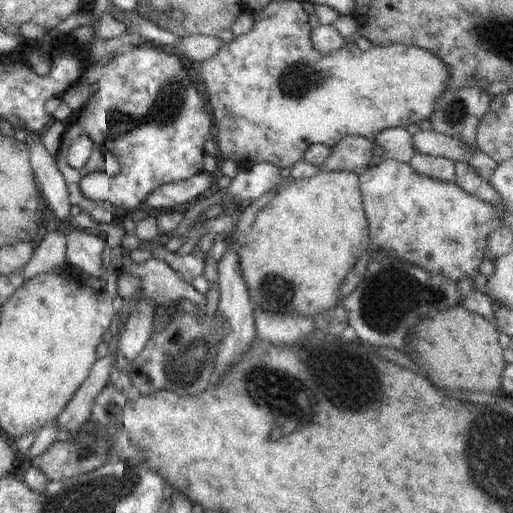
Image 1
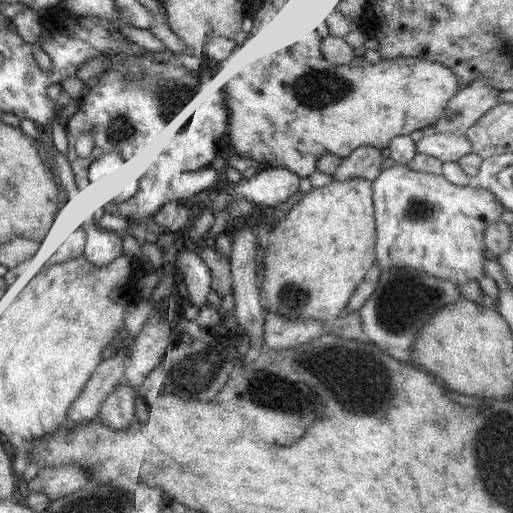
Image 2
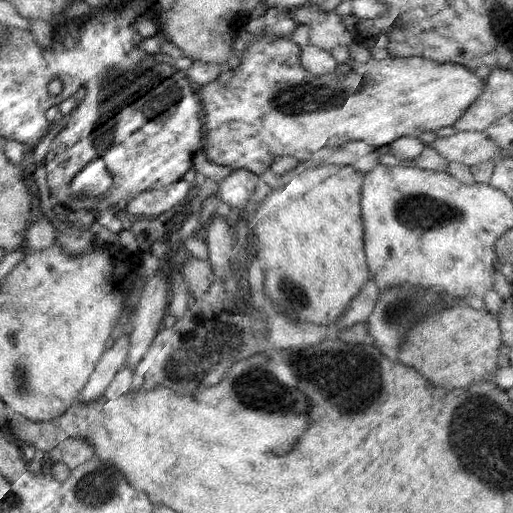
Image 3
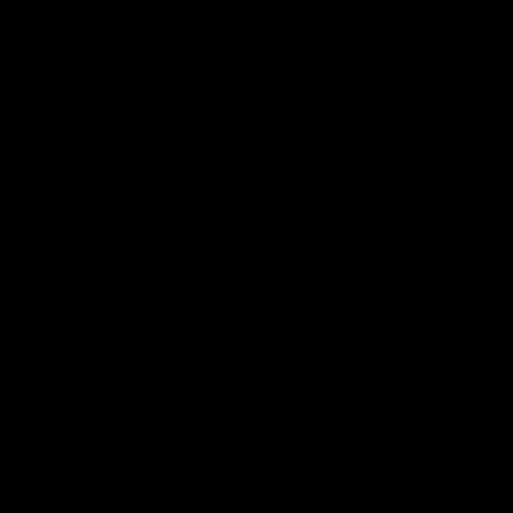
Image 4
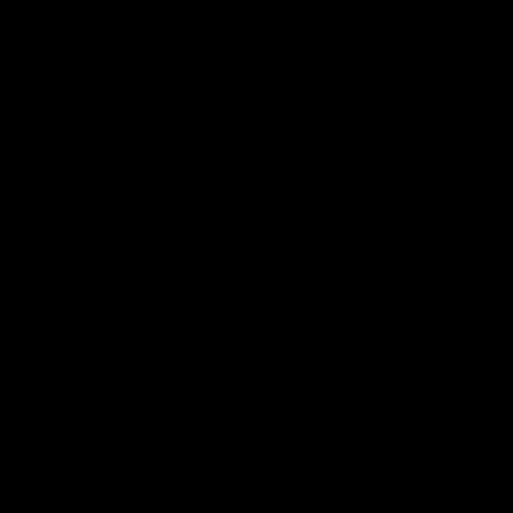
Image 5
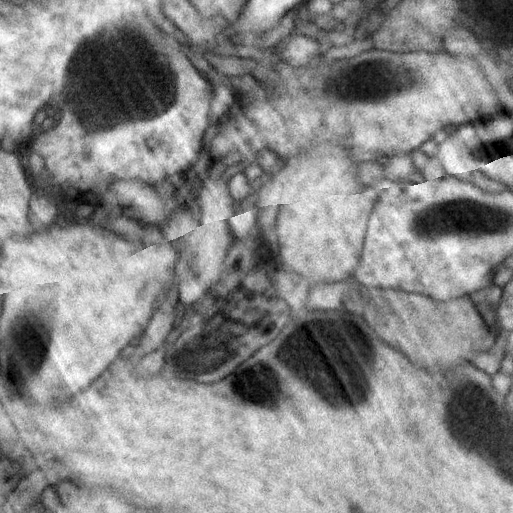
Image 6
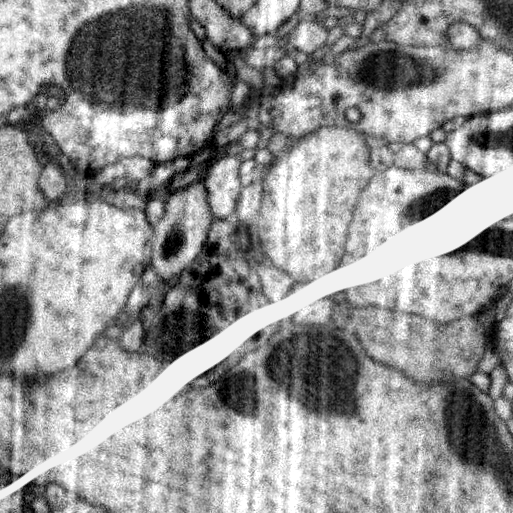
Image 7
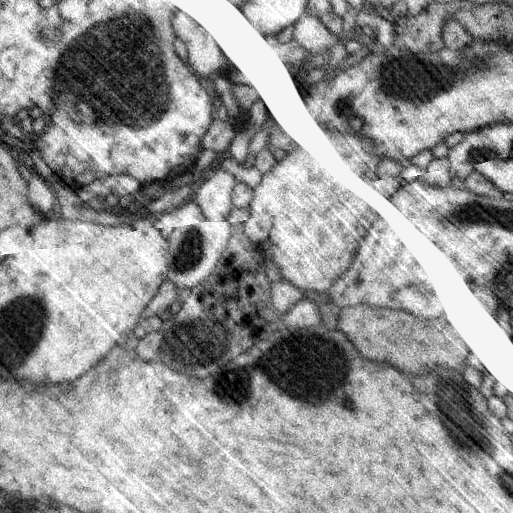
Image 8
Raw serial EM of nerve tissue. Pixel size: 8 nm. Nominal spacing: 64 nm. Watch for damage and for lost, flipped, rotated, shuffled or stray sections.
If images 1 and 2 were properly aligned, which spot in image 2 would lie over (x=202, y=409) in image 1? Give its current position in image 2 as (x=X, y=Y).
(x=210, y=417)

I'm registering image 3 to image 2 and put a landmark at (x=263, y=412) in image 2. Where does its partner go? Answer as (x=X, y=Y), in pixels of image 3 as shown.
(x=257, y=418)

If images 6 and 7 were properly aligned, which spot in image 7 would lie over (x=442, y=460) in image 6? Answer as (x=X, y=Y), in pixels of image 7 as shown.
(x=445, y=480)

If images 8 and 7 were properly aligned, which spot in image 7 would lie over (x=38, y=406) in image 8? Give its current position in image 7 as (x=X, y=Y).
(x=35, y=390)

